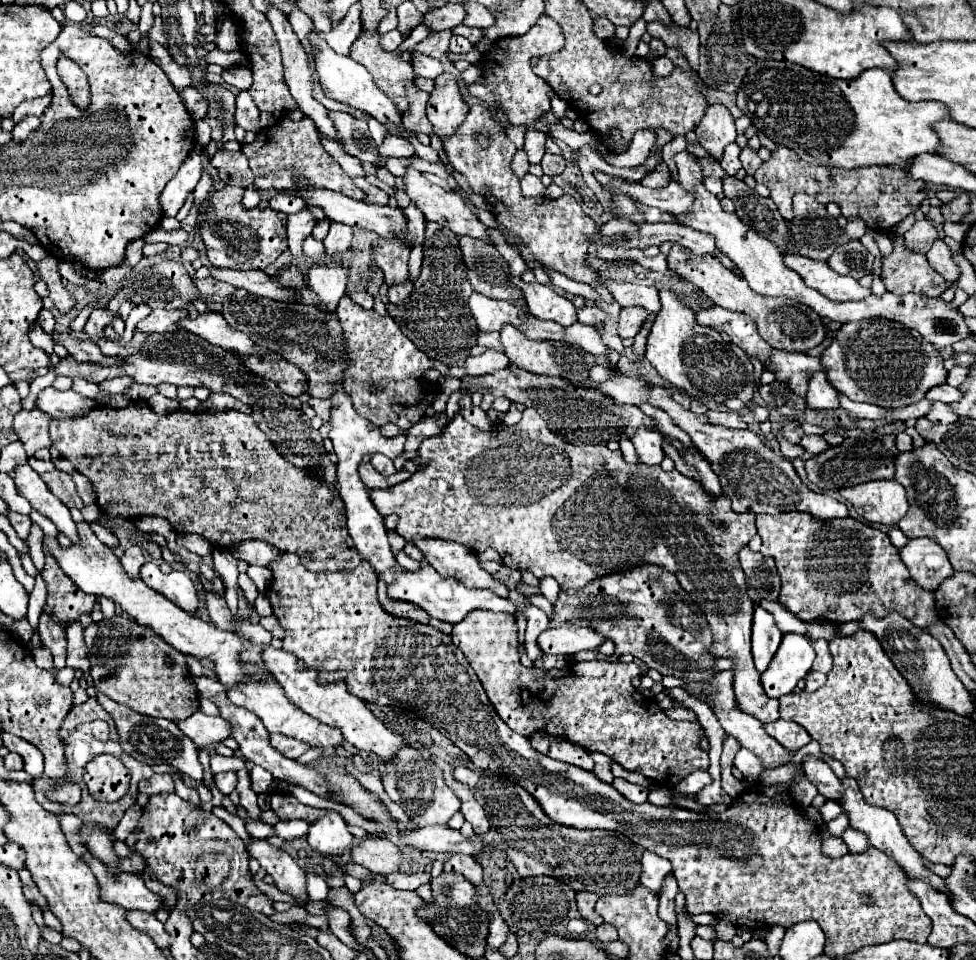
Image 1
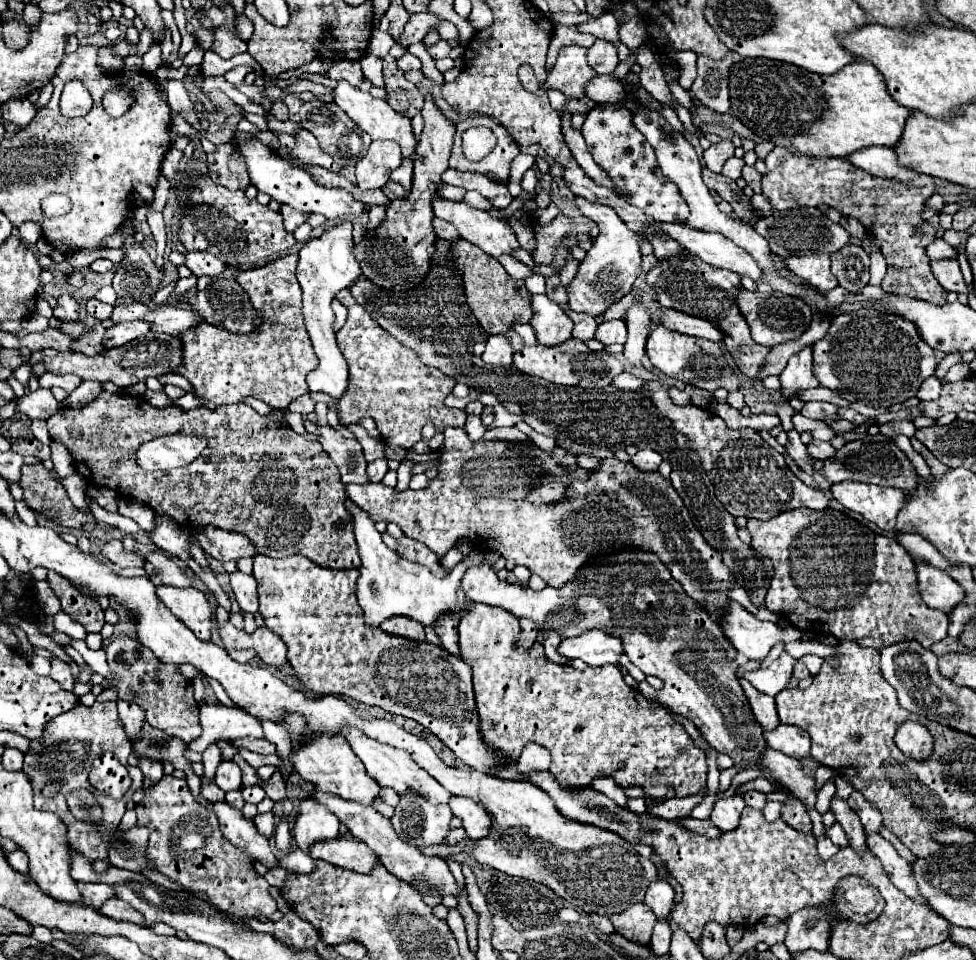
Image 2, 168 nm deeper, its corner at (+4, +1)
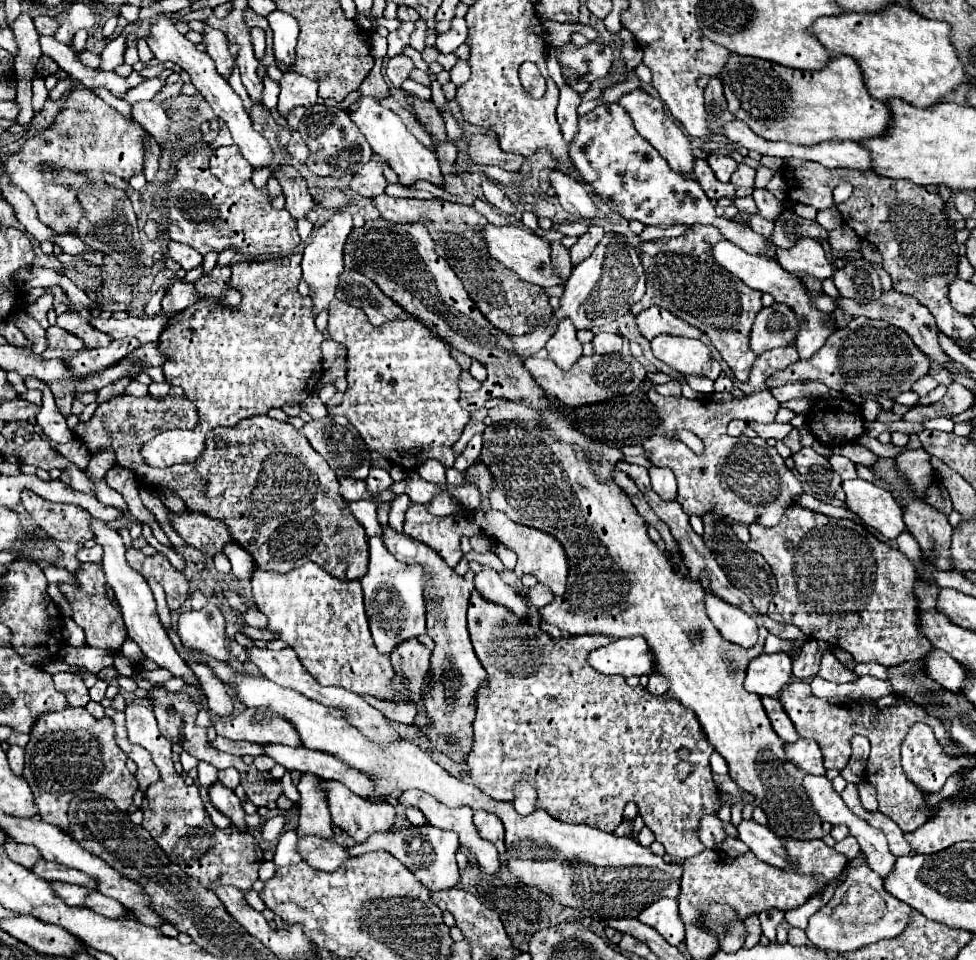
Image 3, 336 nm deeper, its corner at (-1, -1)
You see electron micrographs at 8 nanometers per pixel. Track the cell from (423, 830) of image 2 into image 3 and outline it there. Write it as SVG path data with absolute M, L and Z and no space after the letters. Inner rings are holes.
M421 825L421 827L407 827L407 829L397 829L389 833L389 839L385 839L383 833L369 837L367 843L357 843L353 847L349 847L349 855L363 855L367 851L387 851L393 857L397 857L403 865L407 865L413 875L429 889L451 889L459 885L459 871L457 871L457 863L455 863L455 853L459 849L459 837L455 835L455 831L447 831L447 829L439 829L433 825Z

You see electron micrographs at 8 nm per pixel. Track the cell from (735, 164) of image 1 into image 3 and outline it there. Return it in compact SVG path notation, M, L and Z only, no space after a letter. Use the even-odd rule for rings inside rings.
M739 165L737 171L731 175L731 183L735 187L753 187L753 181L755 181L755 169L749 167L749 165Z

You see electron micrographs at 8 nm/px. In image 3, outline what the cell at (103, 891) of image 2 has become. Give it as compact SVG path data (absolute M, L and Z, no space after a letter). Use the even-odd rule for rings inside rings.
M51 883L55 887L55 893L65 899L69 905L85 905L85 899L95 891L85 885L71 885L71 883Z

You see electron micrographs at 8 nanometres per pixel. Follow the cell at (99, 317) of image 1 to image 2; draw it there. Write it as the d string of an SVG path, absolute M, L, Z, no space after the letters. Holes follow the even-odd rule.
M50 317L50 327L54 327L54 329L58 329L58 331L62 331L62 333L66 333L68 337L72 337L72 339L78 339L84 331L86 331L86 325L82 323L82 321L78 321L78 323L62 323L62 321L58 321L56 317Z

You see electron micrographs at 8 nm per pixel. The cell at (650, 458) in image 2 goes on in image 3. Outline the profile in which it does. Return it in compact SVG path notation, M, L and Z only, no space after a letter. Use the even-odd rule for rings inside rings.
M649 467L649 477L651 477L651 487L653 491L663 497L663 499L677 499L677 483L673 471L667 467Z

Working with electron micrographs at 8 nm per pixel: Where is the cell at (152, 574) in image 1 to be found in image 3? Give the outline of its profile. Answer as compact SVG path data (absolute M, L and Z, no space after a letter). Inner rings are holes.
M207 603L203 609L189 609L179 615L177 633L185 647L201 649L219 661L229 661L225 649L225 619L217 605Z

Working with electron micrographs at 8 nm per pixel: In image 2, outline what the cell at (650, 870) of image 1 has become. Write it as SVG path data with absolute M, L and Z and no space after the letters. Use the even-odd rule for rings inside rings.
M658 879L658 881L650 883L644 903L654 911L658 921L664 921L670 915L670 911L672 911L674 897L676 897L674 889L668 883L664 883L662 879Z

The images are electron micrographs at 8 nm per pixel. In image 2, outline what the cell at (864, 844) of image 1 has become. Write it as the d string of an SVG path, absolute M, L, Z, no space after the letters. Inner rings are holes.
M834 823L834 825L826 831L826 835L828 835L830 841L832 841L834 845L838 845L838 847L846 847L846 845L848 845L846 833L844 833L844 829L842 829L838 823Z

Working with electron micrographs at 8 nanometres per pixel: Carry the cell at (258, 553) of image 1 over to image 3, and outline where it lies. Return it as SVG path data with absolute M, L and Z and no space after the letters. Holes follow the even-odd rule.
M171 513L173 529L195 549L205 553L207 557L215 557L217 553L223 553L223 547L227 543L233 543L229 529L219 523L217 519L211 519L203 513Z

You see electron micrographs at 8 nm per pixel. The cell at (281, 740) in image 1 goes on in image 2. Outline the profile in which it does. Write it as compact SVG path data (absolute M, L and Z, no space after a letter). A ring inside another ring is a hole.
M242 737L238 741L228 741L232 747L236 749L248 749L248 751L254 751L254 753L262 753L262 755L268 755L268 753L274 753L276 747L266 741L266 739L256 739L256 737Z

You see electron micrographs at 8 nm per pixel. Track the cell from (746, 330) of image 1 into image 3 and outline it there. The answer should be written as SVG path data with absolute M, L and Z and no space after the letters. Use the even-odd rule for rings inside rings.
M649 307L637 315L637 325L643 337L653 339L661 333L667 335L679 335L679 337L689 337L689 339L701 339L703 331L697 327L685 323L683 319L675 319L667 309L661 307Z

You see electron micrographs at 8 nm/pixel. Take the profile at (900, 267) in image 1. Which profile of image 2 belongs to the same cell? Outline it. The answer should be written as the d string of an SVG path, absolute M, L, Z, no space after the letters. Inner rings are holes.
M774 147L766 157L768 175L762 177L762 193L770 199L774 211L792 209L794 205L820 207L828 205L846 217L858 219L870 235L880 241L880 249L888 263L888 273L882 289L896 295L930 301L934 305L946 303L946 291L938 285L926 257L926 245L936 233L924 233L922 209L928 197L934 195L934 179L920 175L914 181L890 181L874 177L844 159L814 159L810 155L792 153L786 147ZM918 229L918 233L916 233Z

